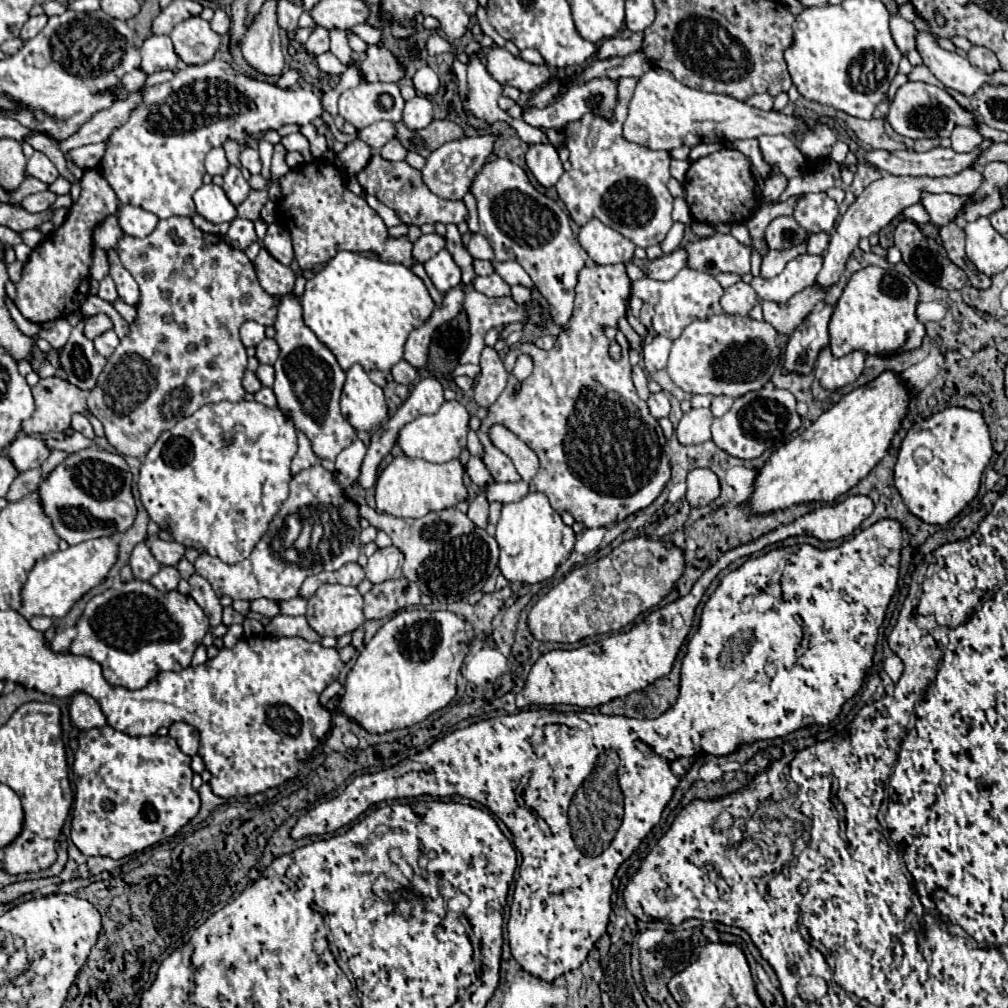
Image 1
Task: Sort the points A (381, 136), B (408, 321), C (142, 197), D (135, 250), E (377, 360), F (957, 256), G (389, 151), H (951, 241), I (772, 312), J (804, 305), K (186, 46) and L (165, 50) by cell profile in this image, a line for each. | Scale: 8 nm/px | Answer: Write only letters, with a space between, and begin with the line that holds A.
A
B E
C
D
F H
G
I J
K
L

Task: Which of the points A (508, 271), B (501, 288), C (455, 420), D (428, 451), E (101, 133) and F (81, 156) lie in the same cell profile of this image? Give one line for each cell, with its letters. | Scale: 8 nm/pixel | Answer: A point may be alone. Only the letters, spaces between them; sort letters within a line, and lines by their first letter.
A
B
C D
E
F

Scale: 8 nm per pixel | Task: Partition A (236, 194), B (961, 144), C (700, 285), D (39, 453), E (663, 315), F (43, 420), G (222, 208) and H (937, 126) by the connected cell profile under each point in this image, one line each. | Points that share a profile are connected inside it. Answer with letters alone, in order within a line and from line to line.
A
B
C E
D
F
G
H

